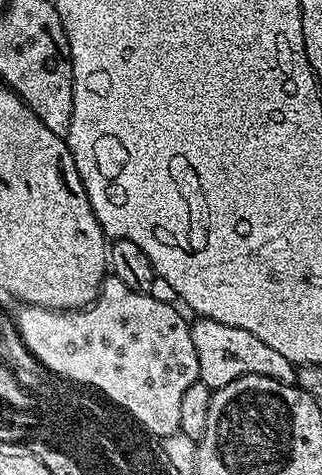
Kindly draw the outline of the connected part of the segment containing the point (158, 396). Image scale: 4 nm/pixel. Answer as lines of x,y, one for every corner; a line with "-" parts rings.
107,275
102,281
102,285
98,287
98,297
94,303
86,305
84,308
76,308
73,310
59,310
56,308
37,308
34,304
27,304
19,307
18,316
16,315
16,327
19,334
22,335
22,345
27,347
32,344
32,355
35,356
41,364
44,365
50,372
69,373
71,376
77,376
78,379
90,380
93,384
98,384
99,387
105,388
105,393
111,404
122,409
127,416
130,417
133,423
139,428
145,430
151,437
168,437
178,432
178,423
180,422
180,398
184,394
184,390
188,390
188,386
199,383
198,378
198,363
196,356
192,356
190,350
176,350
176,354
166,354
168,352
168,330
181,330
188,323
187,317
182,317
177,312
177,307
174,304
165,304
156,298
152,298
144,292
134,292
128,286
124,286
124,282
120,282
120,278
114,275

